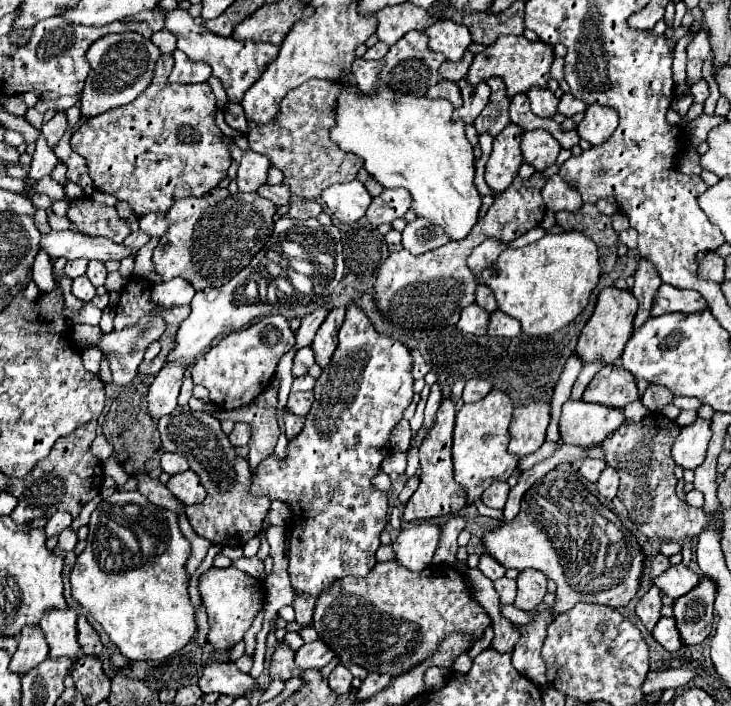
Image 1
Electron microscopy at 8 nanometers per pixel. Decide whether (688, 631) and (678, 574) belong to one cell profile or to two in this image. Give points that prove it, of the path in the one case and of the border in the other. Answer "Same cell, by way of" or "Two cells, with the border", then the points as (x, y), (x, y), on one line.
Two cells, with the border (674, 600), (684, 597), (685, 595), (688, 595), (690, 592), (692, 592), (693, 589), (696, 589), (697, 585), (700, 585), (702, 576)

